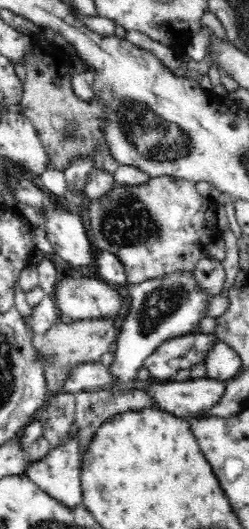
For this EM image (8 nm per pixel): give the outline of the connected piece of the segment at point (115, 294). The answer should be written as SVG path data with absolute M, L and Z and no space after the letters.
M65 276L57 284L54 299L60 314L74 321L112 319L126 312L124 298L110 283L99 279Z

